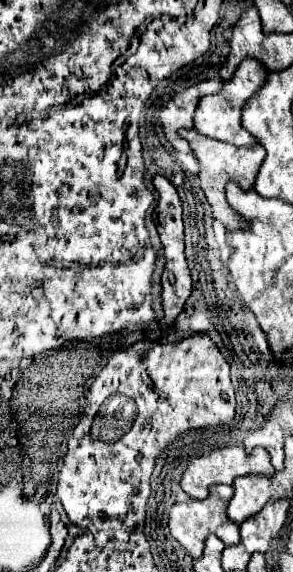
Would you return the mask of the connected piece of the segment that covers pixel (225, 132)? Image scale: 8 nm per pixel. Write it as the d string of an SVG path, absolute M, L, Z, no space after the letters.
M243 60L237 66L237 72L233 74L233 78L223 82L223 90L219 94L203 96L199 100L195 116L193 116L195 130L203 136L209 136L213 140L221 140L233 146L255 146L257 140L241 126L241 110L243 110L243 104L265 84L265 76L267 76L267 68L261 62Z

